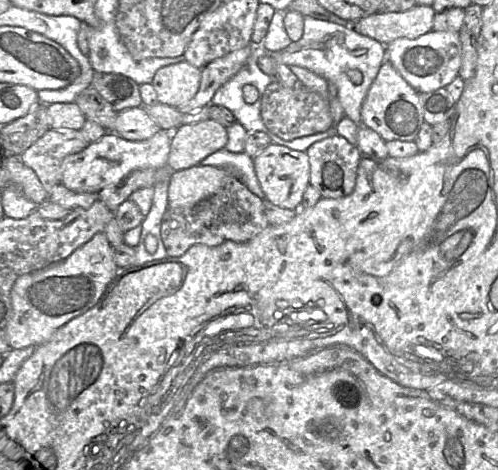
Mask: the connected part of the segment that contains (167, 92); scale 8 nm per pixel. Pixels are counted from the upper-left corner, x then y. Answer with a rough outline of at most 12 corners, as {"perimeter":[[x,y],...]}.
{"perimeter":[[185,60],[159,68],[157,102],[178,108],[197,92],[201,69]]}

